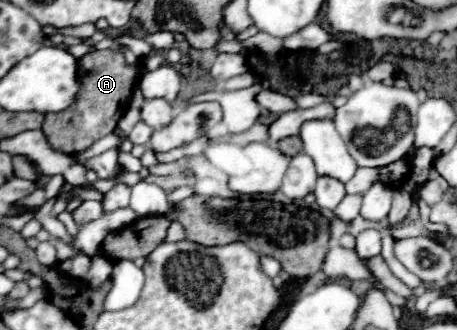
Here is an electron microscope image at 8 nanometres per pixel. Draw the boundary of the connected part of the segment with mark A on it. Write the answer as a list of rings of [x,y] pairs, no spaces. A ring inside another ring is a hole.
[[[96,51],[80,59],[80,75],[84,75],[84,83],[80,89],[80,95],[76,103],[58,115],[50,115],[50,131],[48,137],[56,145],[56,139],[66,139],[66,149],[54,147],[54,151],[60,153],[76,153],[86,147],[90,147],[96,139],[108,135],[120,121],[120,117],[128,111],[130,95],[136,85],[134,79],[138,79],[138,65],[128,67],[124,61],[124,55],[118,51]],[[58,129],[58,131],[56,131]]]

